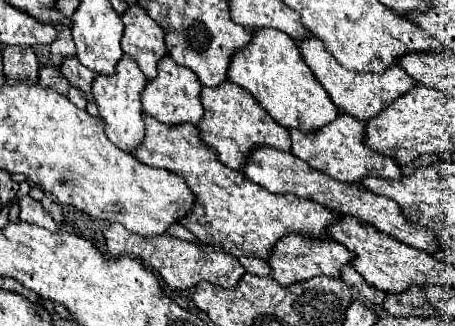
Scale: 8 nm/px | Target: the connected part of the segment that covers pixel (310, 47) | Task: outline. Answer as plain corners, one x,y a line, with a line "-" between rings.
317,37
303,39
303,43
299,43
299,49
301,49
305,63
311,67
313,75
325,87
325,91
329,93
333,103
341,111
345,111
347,115
351,115
359,121
369,121
371,117
381,113
385,107
389,107
397,97
405,95
407,91
411,91
417,85
399,65
389,67
385,73
359,73
359,71
343,69

